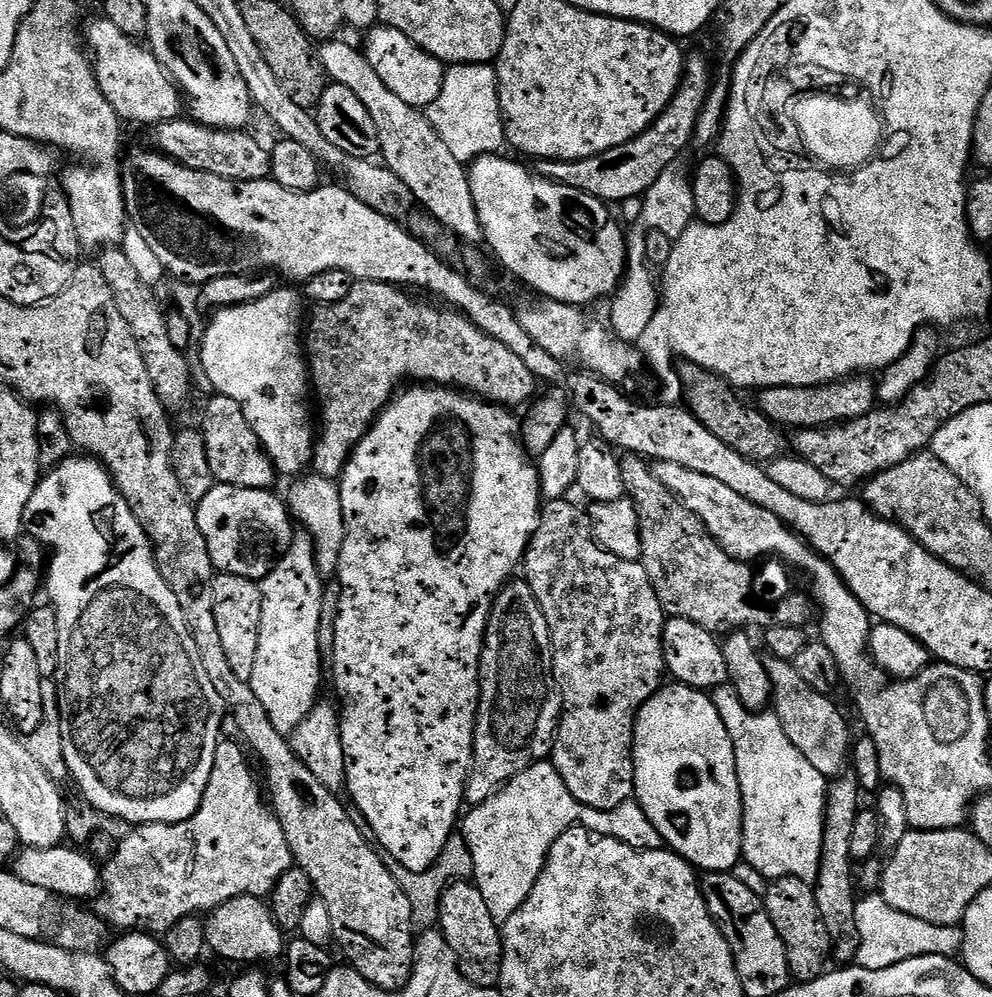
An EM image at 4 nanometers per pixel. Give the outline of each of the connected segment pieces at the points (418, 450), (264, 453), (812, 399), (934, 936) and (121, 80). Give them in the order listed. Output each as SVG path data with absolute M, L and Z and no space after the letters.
M412 386L401 391L399 395L388 401L388 407L377 415L376 420L368 429L368 433L360 440L356 451L352 453L347 466L338 477L340 489L340 509L344 515L344 549L340 555L340 567L338 569L338 581L340 580L340 613L336 616L336 633L332 636L332 672L336 675L336 692L340 695L338 715L340 717L340 737L342 738L342 750L344 751L344 779L346 781L346 792L352 795L356 803L355 811L364 815L363 823L372 827L371 835L376 835L375 843L391 859L397 860L406 870L424 872L436 864L436 859L444 852L444 847L452 839L461 819L460 807L465 807L464 790L468 783L468 776L472 772L472 751L474 750L474 734L476 733L476 715L480 709L480 655L484 649L484 632L488 629L488 619L492 613L492 601L500 593L500 589L513 579L512 572L521 567L522 561L528 555L528 545L532 542L532 535L536 533L536 527L540 525L540 514L542 511L542 497L540 490L540 469L534 463L533 457L528 455L521 440L522 424L519 419L515 420L509 409L490 404L463 390L446 388L443 386Z
M219 394L213 397L204 408L204 425L202 425L213 481L250 490L275 489L276 480L278 481L276 465L268 456L268 451L260 444L258 434L254 434L250 422L246 422L242 406L238 406L234 398L226 398Z
M857 374L849 376L843 380L835 381L831 384L820 384L817 388L810 386L774 386L773 388L759 389L758 407L761 414L766 419L771 420L773 424L781 429L799 430L802 428L826 428L834 424L847 424L848 421L854 418L862 418L866 413L877 407L877 381L868 374Z
M879 893L859 899L856 903L855 918L858 923L859 952L856 955L857 965L864 969L880 970L888 969L890 966L898 966L898 962L906 962L915 956L947 956L956 958L964 951L964 934L956 926L938 926L930 922L922 922L922 918L913 918L893 907L884 900Z
M106 18L99 19L89 28L87 25L86 44L96 69L96 81L102 94L106 94L106 102L110 102L121 121L127 123L129 120L132 124L155 126L177 119L182 112L182 93L160 64L160 59L141 41L122 34L122 30L114 26L114 22Z

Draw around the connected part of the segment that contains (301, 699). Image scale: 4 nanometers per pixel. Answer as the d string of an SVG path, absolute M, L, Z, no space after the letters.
M300 530L295 533L290 542L287 552L280 557L276 563L276 567L272 569L265 580L259 581L260 593L262 594L262 626L260 627L260 637L258 638L258 658L254 662L254 670L252 671L251 685L254 694L258 698L258 702L262 702L262 706L266 706L266 714L270 714L270 722L274 722L274 726L279 732L285 734L295 733L296 727L310 714L310 710L316 707L320 692L320 623L324 620L324 584L320 567L316 564L316 547L312 544L312 537L307 532Z

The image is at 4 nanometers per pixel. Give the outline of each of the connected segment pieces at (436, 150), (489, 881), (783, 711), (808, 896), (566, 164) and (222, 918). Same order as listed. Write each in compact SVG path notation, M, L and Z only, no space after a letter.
M324 42L319 45L318 55L324 67L324 74L331 83L346 86L346 90L355 94L362 102L362 106L366 106L366 110L370 110L370 118L374 118L374 126L378 130L379 155L382 157L383 163L394 174L398 174L398 178L402 178L402 182L406 182L406 186L410 186L415 201L435 220L439 221L441 226L453 237L456 235L460 239L472 243L469 244L472 246L481 243L483 232L481 222L478 220L477 207L474 206L474 198L470 191L466 165L458 162L458 158L454 158L454 154L450 154L446 142L442 142L442 138L438 138L434 126L421 109L402 102L402 98L398 98L398 94L394 94L394 90L390 90L390 86L386 86L386 82L382 82L382 78L378 78L378 70L374 70L374 66L370 66L370 62L359 47L351 48L348 44L336 43L340 42Z
M550 762L531 764L526 770L522 770L522 774L518 774L509 784L498 789L486 802L475 805L471 811L469 816L467 813L463 817L462 834L472 855L474 883L490 909L490 918L497 922L508 920L523 906L526 898L530 898L530 890L534 890L534 882L538 882L542 874L544 864L548 860L548 852L566 830L579 826L589 832L599 832L601 836L612 836L615 840L626 842L638 850L658 850L665 847L662 834L654 830L654 822L646 818L646 810L642 810L642 806L636 803L635 799L627 800L621 808L615 808L612 812L594 810L590 806L580 804L574 794L566 790L562 774L558 774L558 770Z
M775 658L767 661L770 682L772 683L772 704L778 719L782 722L782 730L786 730L786 738L802 750L802 758L818 770L826 778L845 775L850 764L850 749L854 736L848 733L848 724L840 713L832 696L823 696L810 682L798 674L795 663L790 660Z
M783 876L781 880L773 880L767 886L764 905L786 946L786 958L793 981L816 980L824 975L833 954L830 930L826 930L826 922L822 922L822 913L818 911L815 887L793 876Z
M689 55L684 66L684 77L674 98L645 132L622 146L614 146L614 150L606 150L601 156L581 160L536 160L536 175L555 184L582 190L582 194L590 194L607 204L621 204L626 199L643 197L644 193L664 180L664 171L677 163L675 160L687 150L688 143L691 145L695 141L698 118L713 83L712 68L707 58Z
M258 896L230 898L230 902L207 913L204 943L209 953L232 964L244 964L240 966L260 966L263 960L279 961L286 952L286 934L278 926L271 907Z

